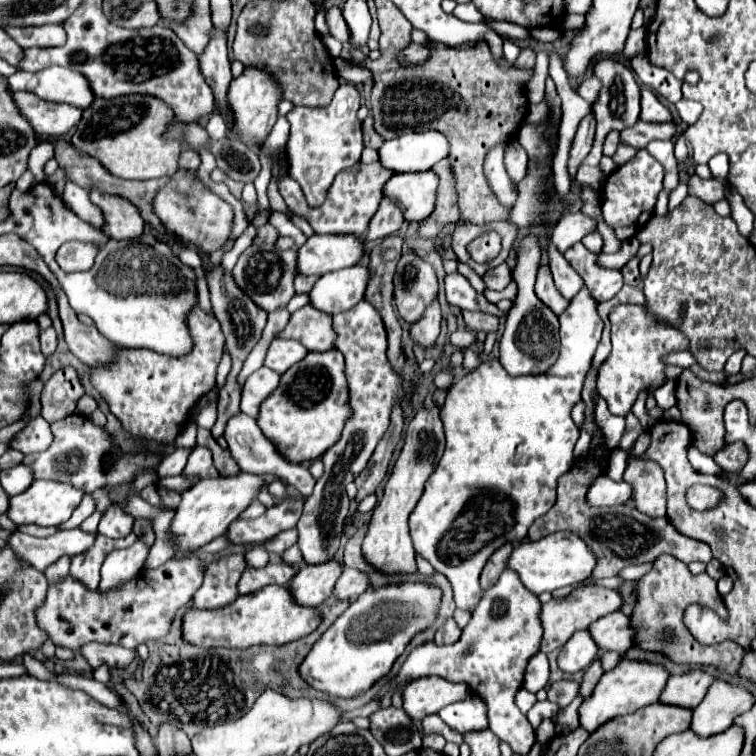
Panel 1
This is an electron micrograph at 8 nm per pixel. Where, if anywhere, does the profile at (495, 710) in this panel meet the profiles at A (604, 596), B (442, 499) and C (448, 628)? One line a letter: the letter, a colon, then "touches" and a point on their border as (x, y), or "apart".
A: touches (541, 626)
B: touches (478, 601)
C: touches (449, 643)

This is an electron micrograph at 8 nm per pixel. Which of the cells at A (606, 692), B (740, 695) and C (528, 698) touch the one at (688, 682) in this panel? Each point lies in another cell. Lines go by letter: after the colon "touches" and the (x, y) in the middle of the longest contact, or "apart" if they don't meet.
A: touches (662, 688)
B: touches (703, 695)
C: apart

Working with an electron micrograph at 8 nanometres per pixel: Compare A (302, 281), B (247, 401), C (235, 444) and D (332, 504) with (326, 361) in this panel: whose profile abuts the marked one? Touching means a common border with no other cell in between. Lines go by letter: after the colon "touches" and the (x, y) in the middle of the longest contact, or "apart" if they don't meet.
A: apart
B: touches (267, 395)
C: touches (274, 446)
D: touches (346, 401)

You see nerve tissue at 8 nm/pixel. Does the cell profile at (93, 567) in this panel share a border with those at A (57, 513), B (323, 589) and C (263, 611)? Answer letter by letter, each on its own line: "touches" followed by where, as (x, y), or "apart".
A: apart
B: apart
C: apart

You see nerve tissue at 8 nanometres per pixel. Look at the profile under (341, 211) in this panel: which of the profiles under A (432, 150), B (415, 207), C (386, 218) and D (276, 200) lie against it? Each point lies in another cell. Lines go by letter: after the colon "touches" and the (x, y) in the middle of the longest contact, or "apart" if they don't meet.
A: touches (385, 167)
B: touches (384, 184)
C: touches (371, 218)
D: touches (281, 195)

